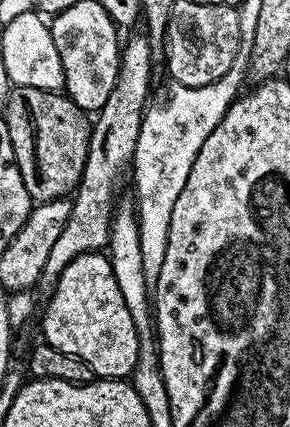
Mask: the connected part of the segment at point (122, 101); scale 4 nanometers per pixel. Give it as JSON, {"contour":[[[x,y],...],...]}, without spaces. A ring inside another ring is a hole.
{"contour":[[[144,32],[136,33],[129,35],[134,35],[134,37],[126,36],[120,46],[120,61],[115,87],[112,89],[107,103],[103,103],[103,107],[97,110],[95,120],[92,122],[89,131],[87,163],[83,167],[81,181],[71,197],[73,206],[71,207],[71,215],[67,219],[67,227],[63,227],[63,231],[59,234],[59,240],[52,245],[51,255],[47,258],[47,267],[43,267],[43,276],[40,280],[42,286],[52,287],[56,285],[57,276],[61,274],[63,267],[67,267],[67,263],[71,263],[71,259],[75,259],[84,253],[104,250],[108,246],[113,214],[119,204],[117,192],[121,189],[121,180],[124,177],[126,180],[127,170],[133,164],[135,147],[139,140],[140,125],[144,121],[146,108],[151,101],[149,99],[149,84],[153,81],[153,68],[155,68],[155,62],[151,55],[151,43]]]}

